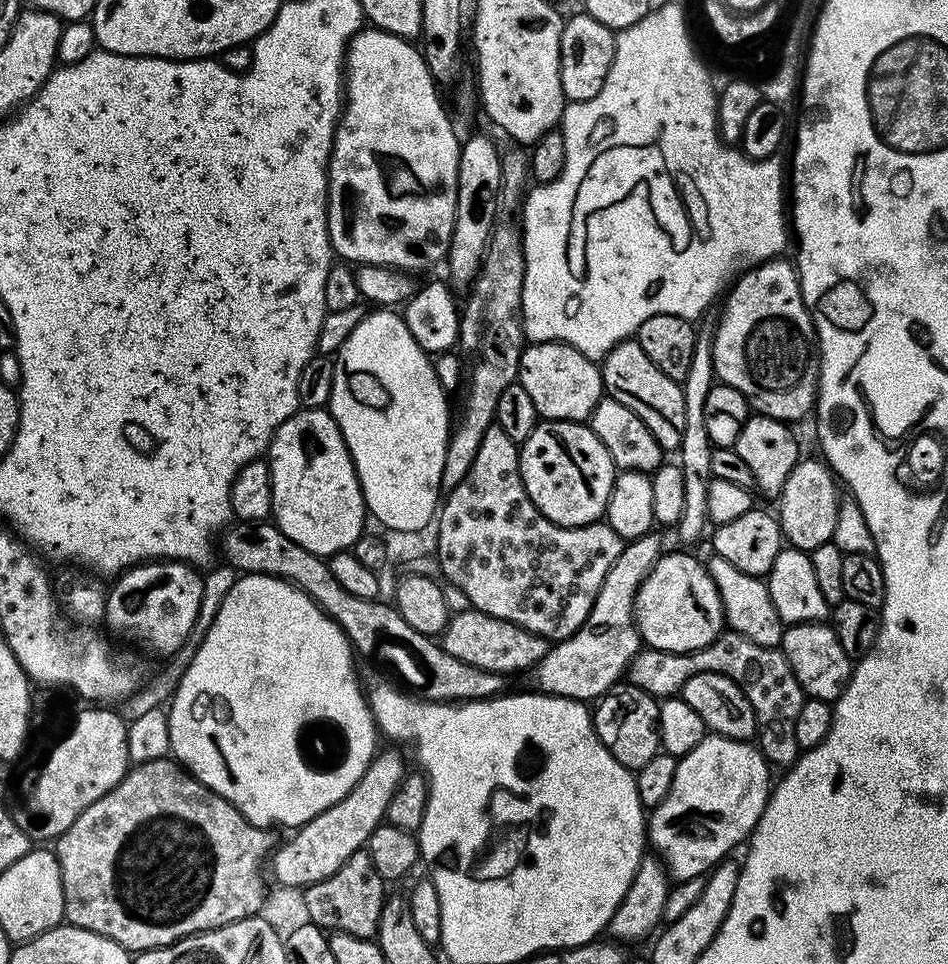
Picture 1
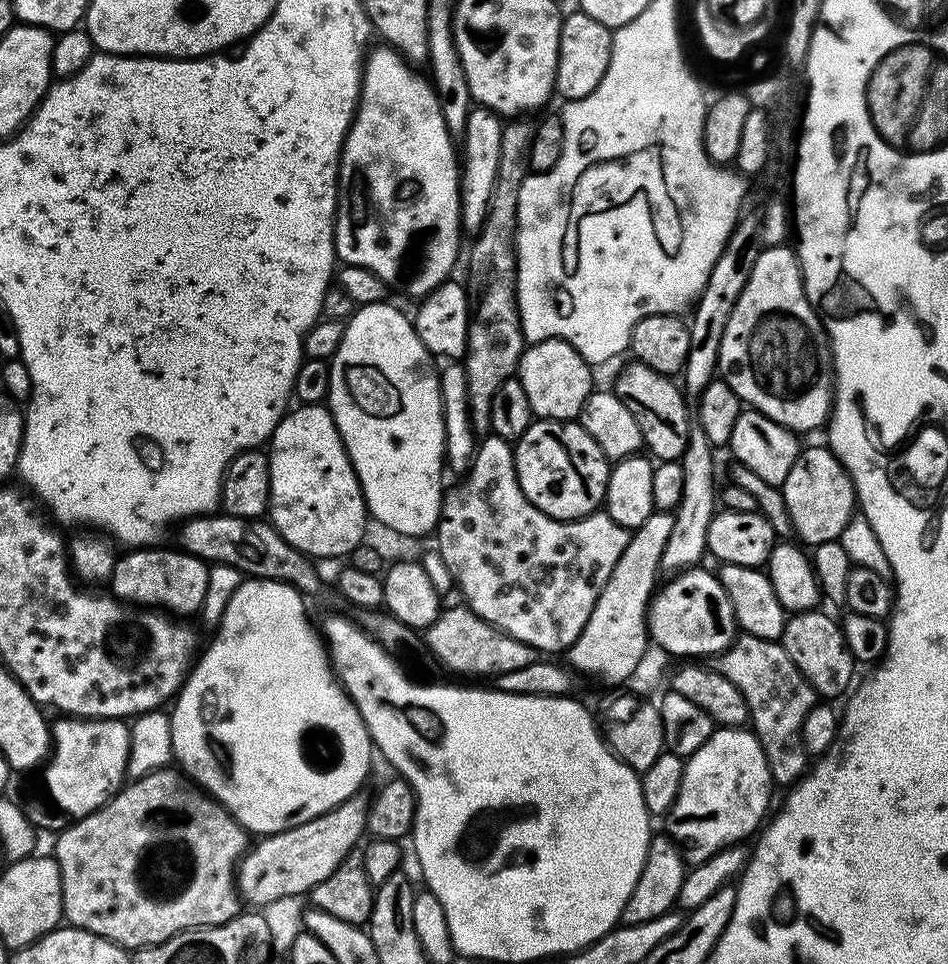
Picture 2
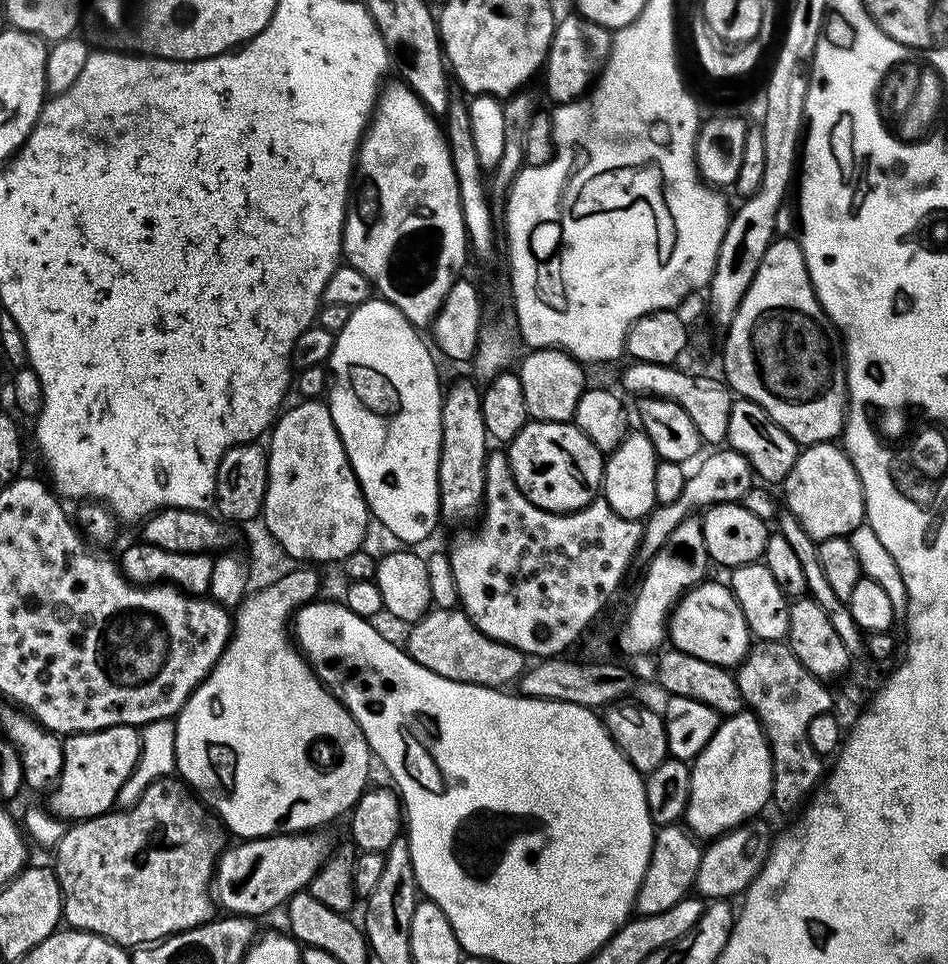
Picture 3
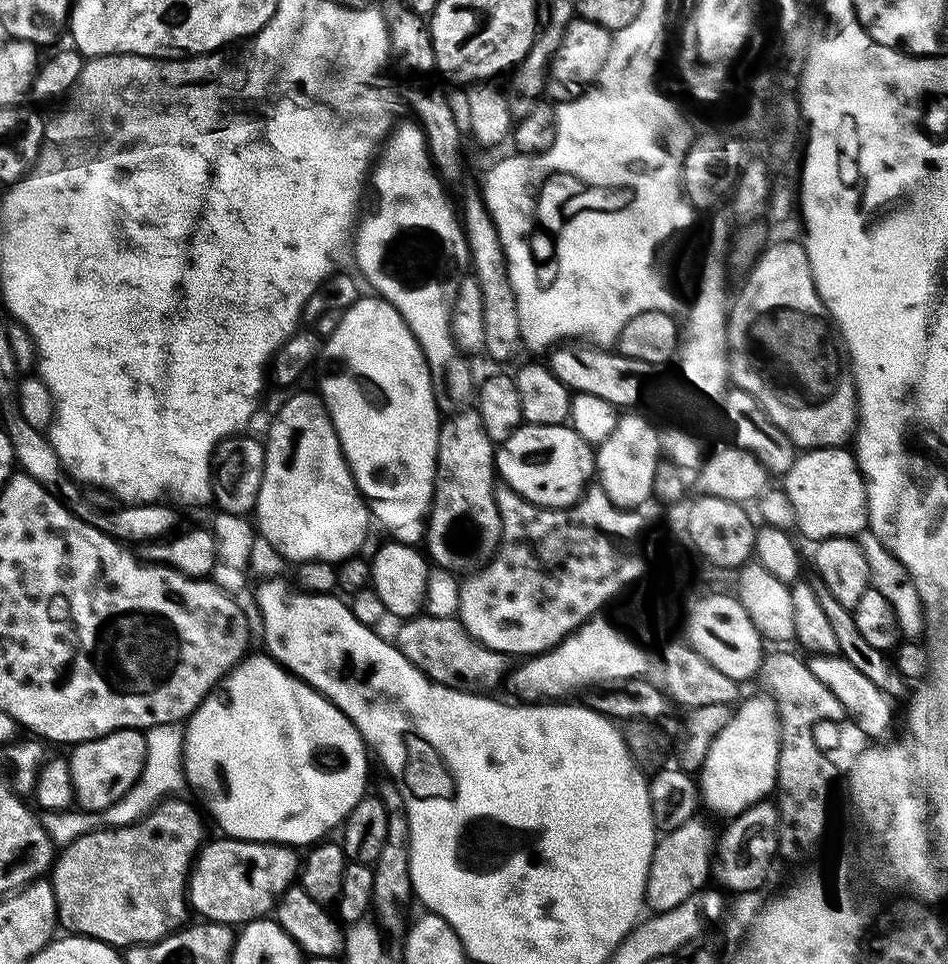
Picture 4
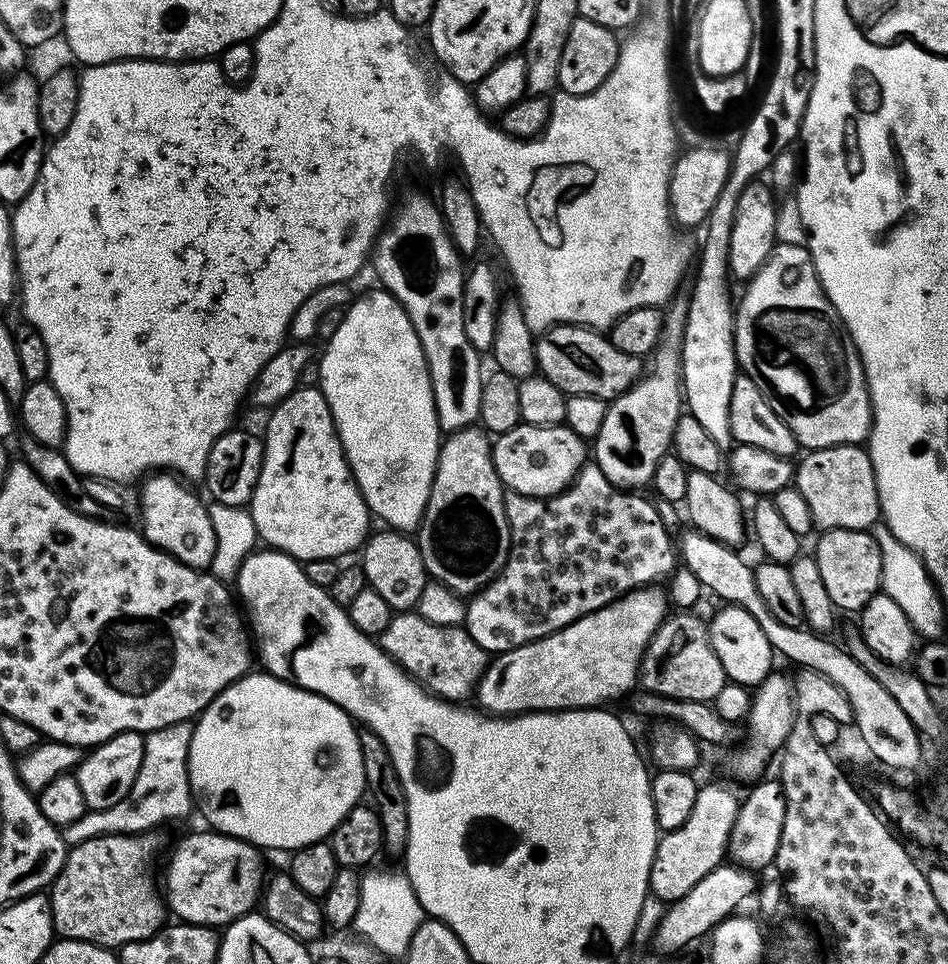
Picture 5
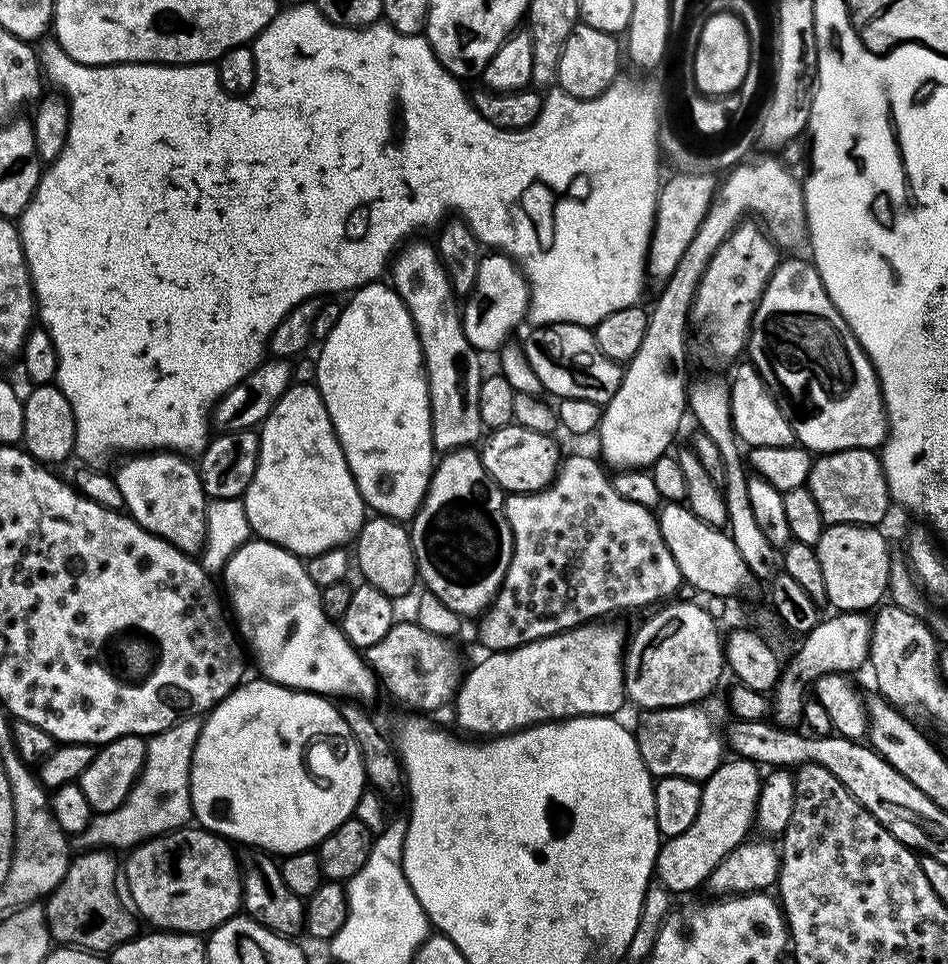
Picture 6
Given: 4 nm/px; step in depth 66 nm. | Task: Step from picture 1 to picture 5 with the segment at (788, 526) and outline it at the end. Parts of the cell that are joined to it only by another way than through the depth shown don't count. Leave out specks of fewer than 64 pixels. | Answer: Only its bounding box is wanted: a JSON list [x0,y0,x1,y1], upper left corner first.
[794,444,881,532]

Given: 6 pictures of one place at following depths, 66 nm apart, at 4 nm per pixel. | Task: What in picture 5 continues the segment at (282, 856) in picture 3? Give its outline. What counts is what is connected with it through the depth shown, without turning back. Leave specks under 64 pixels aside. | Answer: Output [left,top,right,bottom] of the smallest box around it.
[162,830,266,926]

